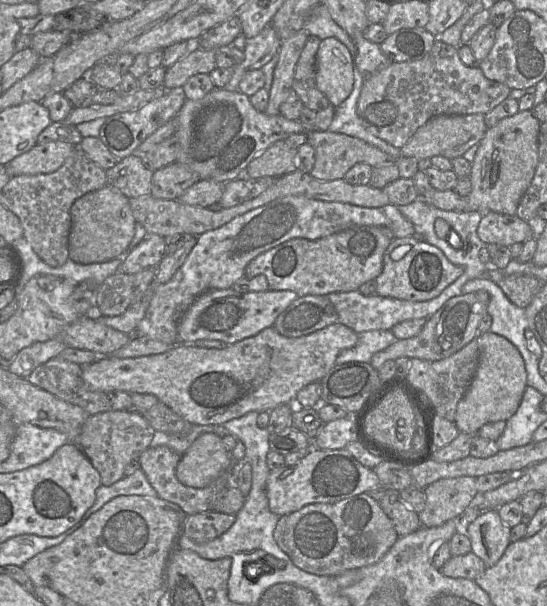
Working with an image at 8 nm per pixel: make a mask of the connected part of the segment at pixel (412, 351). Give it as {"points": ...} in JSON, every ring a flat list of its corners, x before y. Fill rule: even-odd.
{"points":[[483,290,462,293,450,298,439,310,427,318,418,335,409,339,397,340,384,350,375,353,370,360,370,365,378,370,386,361,396,360,399,357,437,361,451,356,480,334,478,326,487,313,489,300,489,293]]}

